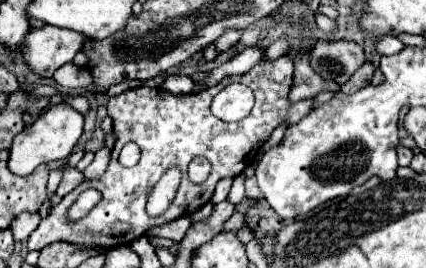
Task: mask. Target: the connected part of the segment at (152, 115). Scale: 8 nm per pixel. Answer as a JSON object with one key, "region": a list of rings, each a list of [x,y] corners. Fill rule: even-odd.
{"region":[[[279,57],[275,61],[257,63],[245,75],[225,77],[219,85],[199,91],[199,93],[171,95],[155,87],[137,87],[137,89],[127,89],[125,93],[117,97],[109,97],[107,115],[113,119],[113,133],[117,135],[117,141],[111,151],[111,161],[109,161],[107,171],[95,181],[83,181],[69,195],[65,195],[59,205],[53,207],[49,215],[41,219],[39,227],[31,233],[29,249],[43,249],[45,245],[55,243],[55,241],[69,241],[69,243],[87,245],[87,247],[111,249],[115,245],[127,245],[135,241],[151,225],[165,225],[177,217],[197,211],[201,205],[211,201],[211,195],[219,179],[237,177],[253,163],[261,145],[267,141],[267,137],[273,133],[277,125],[281,123],[291,125],[303,119],[313,109],[311,99],[299,101],[295,105],[287,101],[287,93],[291,85],[293,85],[293,63],[289,57]],[[231,83],[243,83],[251,87],[255,95],[255,107],[251,109],[251,115],[247,115],[245,119],[237,123],[223,123],[211,113],[209,107],[211,107],[213,97]],[[129,141],[141,147],[141,159],[135,167],[119,169],[119,161],[117,161],[119,151]],[[193,157],[205,157],[211,163],[211,173],[207,181],[201,185],[189,183],[187,179],[187,165],[191,163]],[[171,167],[181,169],[181,183],[179,183],[177,195],[163,215],[149,217],[145,207],[147,207],[151,189]],[[91,187],[103,193],[103,201],[95,209],[91,209],[87,217],[71,221],[67,217],[69,207],[85,189],[91,189]]]}

